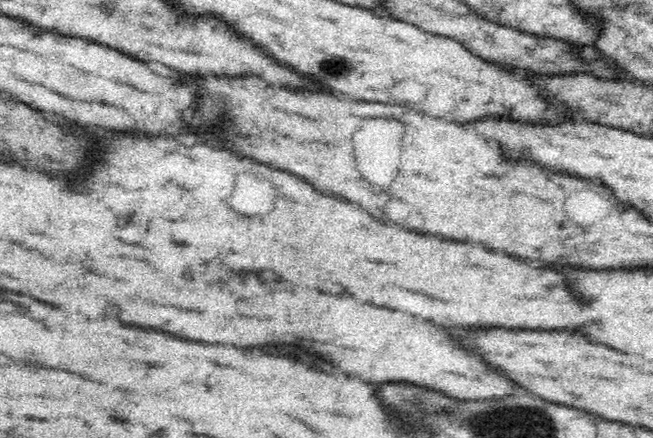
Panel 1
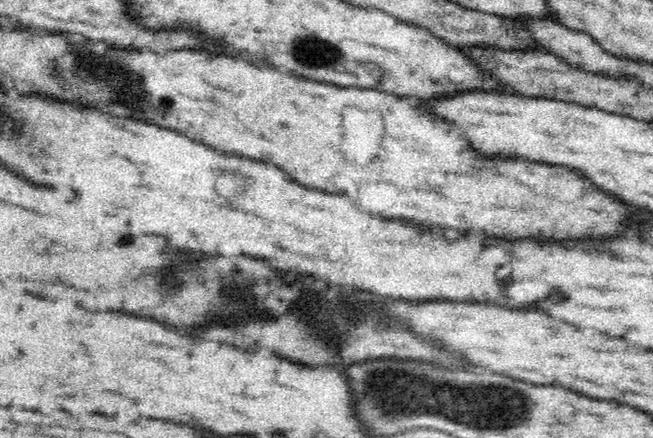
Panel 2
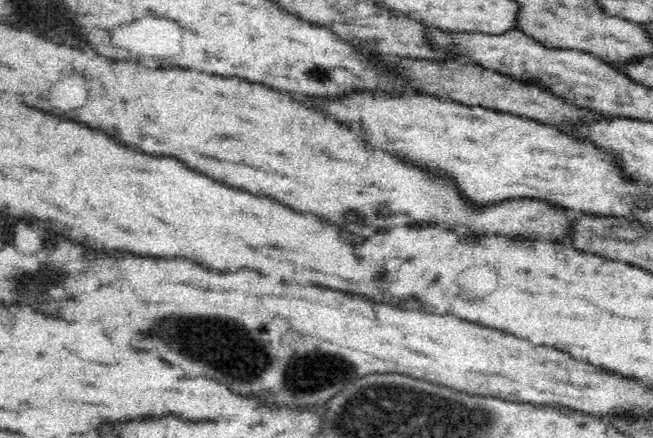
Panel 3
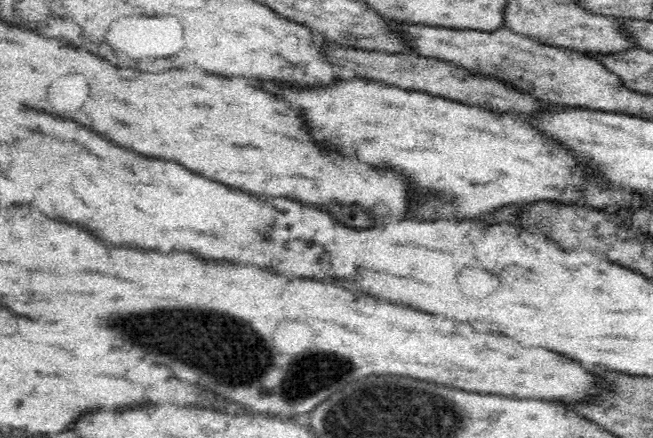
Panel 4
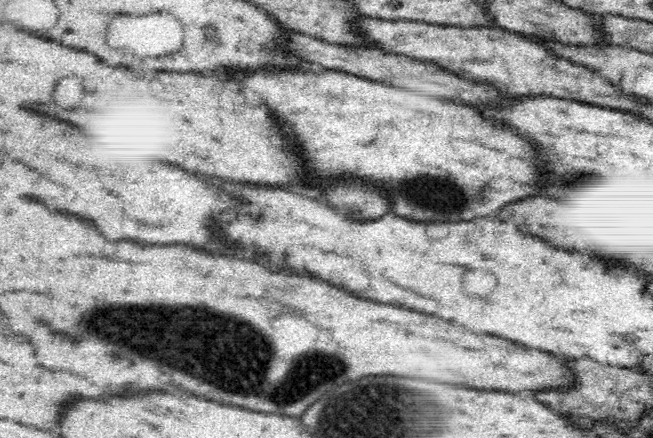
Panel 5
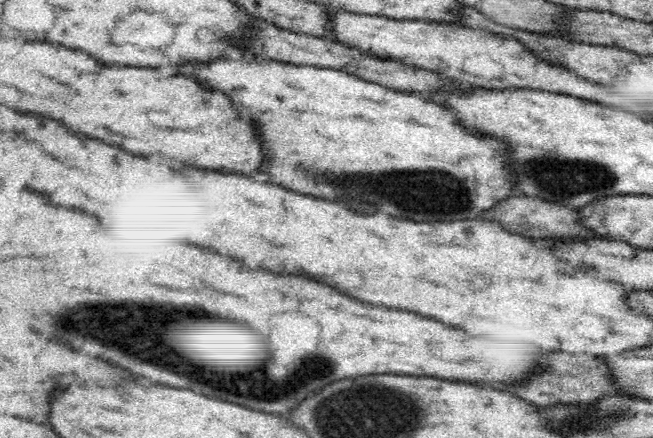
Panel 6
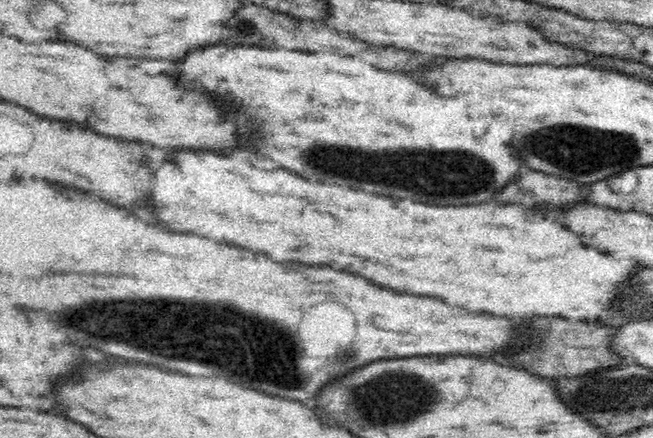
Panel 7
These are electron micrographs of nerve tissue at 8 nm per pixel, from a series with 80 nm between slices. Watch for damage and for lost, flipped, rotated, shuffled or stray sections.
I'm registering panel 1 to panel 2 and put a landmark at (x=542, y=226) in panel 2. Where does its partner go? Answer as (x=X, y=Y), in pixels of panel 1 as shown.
(x=558, y=243)

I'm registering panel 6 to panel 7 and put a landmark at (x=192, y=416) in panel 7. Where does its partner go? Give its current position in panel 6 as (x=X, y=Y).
(x=153, y=420)

